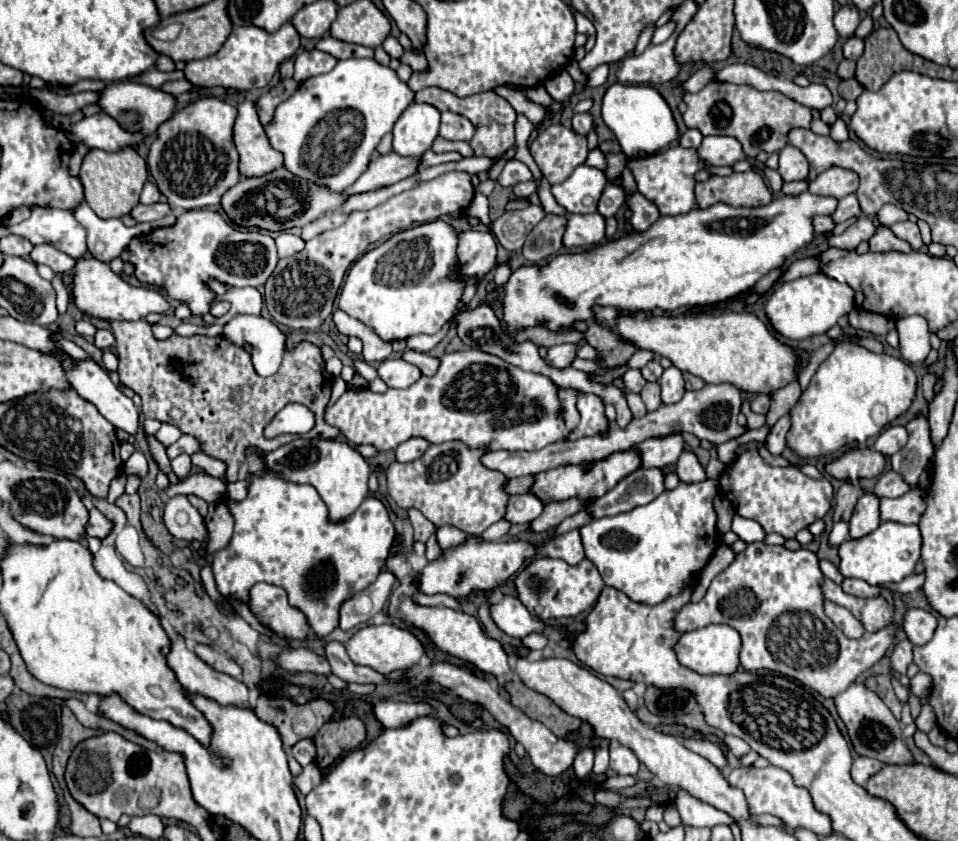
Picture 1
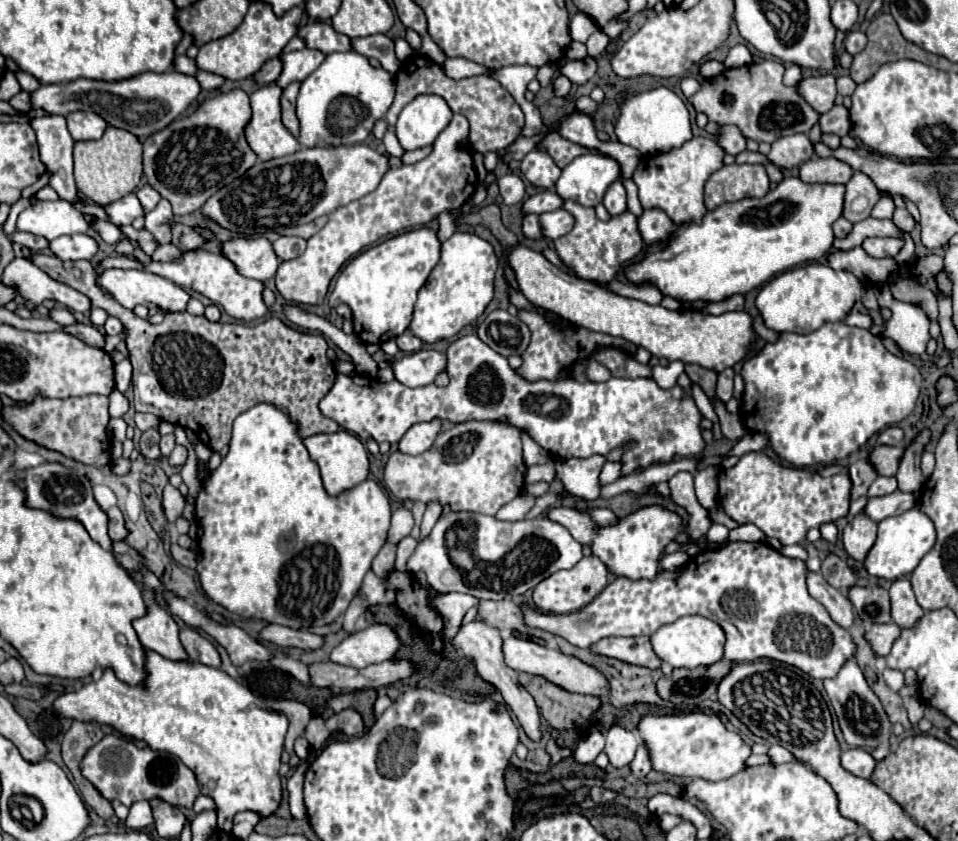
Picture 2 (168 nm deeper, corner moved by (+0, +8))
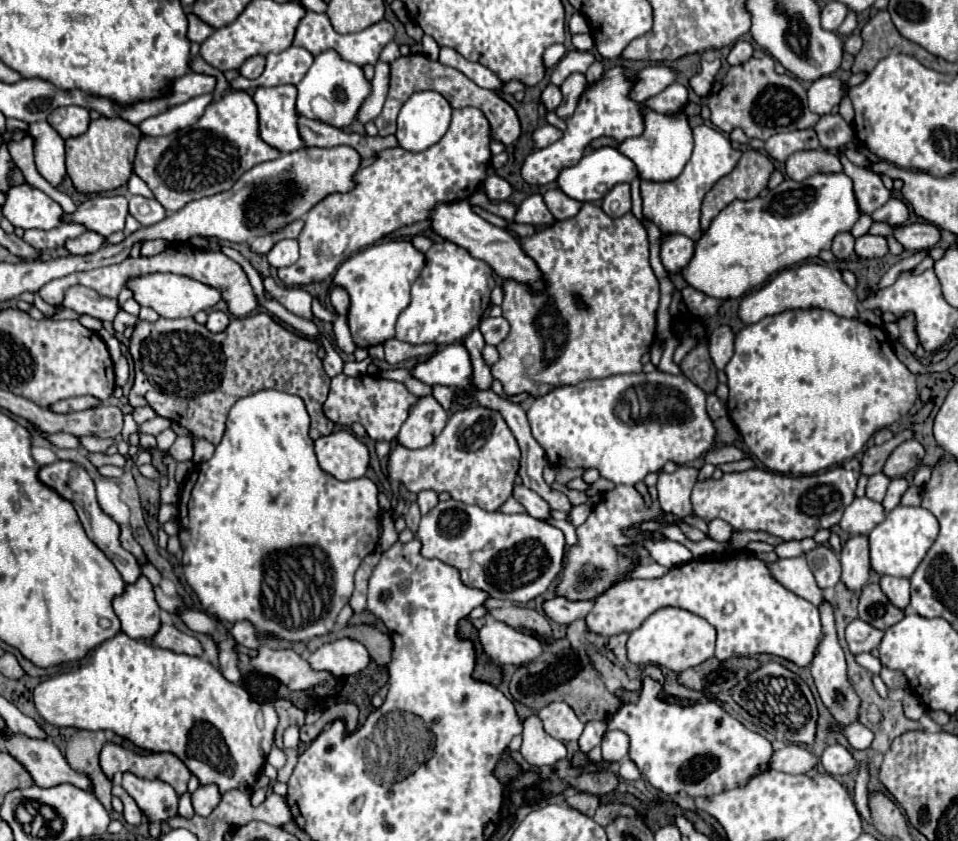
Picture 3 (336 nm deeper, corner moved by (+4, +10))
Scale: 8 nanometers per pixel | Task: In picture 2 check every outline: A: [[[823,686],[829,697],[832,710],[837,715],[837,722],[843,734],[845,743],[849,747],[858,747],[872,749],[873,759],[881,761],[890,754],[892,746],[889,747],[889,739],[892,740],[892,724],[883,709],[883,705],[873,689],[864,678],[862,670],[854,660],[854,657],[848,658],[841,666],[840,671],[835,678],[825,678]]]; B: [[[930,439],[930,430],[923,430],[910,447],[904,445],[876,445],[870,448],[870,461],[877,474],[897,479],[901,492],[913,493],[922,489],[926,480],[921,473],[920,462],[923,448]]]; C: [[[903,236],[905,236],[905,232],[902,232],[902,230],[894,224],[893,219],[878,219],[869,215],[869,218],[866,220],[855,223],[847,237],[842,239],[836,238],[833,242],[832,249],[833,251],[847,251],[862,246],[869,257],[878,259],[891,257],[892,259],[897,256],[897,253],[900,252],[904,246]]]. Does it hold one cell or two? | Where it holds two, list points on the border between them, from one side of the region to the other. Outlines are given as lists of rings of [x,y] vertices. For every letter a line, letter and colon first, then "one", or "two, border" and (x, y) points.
A: one
B: two, border (906, 448), (900, 462), (894, 476)
C: two, border (902, 239), (900, 237), (870, 236), (861, 243), (862, 245)

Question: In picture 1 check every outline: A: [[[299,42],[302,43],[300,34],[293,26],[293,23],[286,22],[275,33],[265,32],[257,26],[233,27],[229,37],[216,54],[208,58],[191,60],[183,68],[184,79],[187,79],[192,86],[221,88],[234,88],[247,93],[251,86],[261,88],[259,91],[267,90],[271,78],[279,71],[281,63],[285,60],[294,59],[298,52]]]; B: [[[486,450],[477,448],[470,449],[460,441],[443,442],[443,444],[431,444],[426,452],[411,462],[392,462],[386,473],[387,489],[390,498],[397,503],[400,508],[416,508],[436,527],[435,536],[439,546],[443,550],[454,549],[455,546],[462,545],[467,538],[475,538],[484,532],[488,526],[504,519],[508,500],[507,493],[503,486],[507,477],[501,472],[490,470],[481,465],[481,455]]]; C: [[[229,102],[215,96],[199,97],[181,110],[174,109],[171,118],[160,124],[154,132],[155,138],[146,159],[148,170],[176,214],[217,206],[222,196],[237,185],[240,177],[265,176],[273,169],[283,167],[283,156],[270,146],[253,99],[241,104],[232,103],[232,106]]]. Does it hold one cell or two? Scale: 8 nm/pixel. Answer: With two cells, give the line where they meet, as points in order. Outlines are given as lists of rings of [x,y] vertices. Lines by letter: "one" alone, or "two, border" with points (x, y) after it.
A: one
B: two, border (436, 528), (446, 524), (453, 525), (475, 536)
C: two, border (235, 104), (236, 115), (231, 135), (238, 156), (237, 169), (240, 176)

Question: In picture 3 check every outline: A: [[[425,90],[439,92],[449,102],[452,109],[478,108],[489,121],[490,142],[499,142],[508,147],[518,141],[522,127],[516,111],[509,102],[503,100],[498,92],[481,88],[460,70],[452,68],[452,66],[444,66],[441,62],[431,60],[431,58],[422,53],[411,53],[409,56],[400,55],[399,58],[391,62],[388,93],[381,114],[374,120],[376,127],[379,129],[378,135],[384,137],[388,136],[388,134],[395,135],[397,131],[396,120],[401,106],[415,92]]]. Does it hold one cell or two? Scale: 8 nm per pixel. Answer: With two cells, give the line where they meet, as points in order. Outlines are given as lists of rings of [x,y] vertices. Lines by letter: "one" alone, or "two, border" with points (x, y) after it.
A: one

